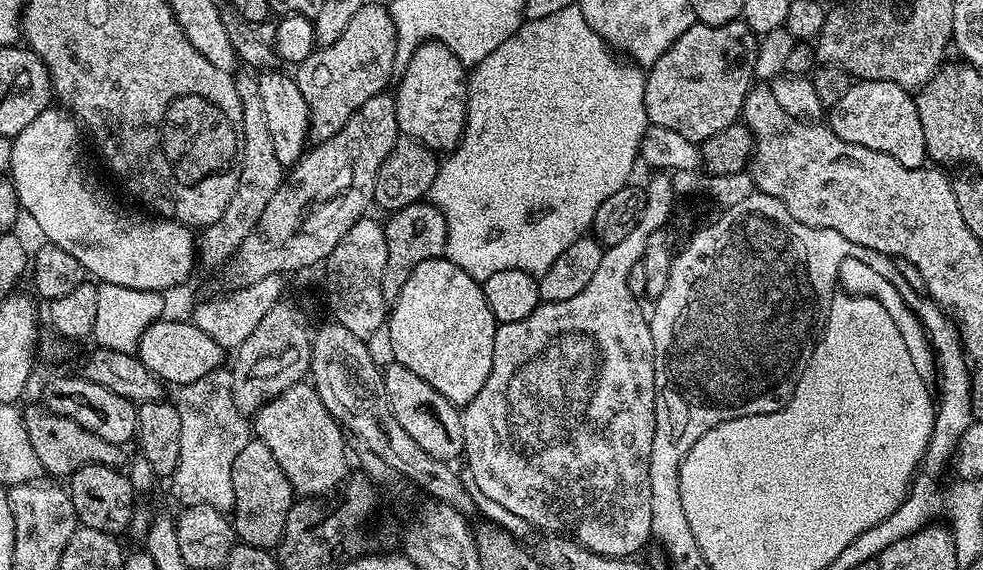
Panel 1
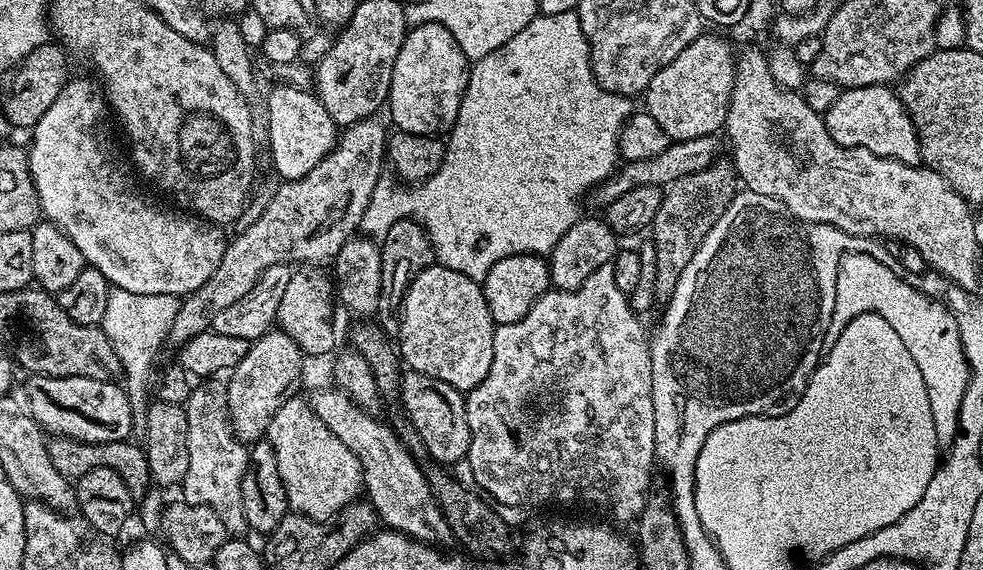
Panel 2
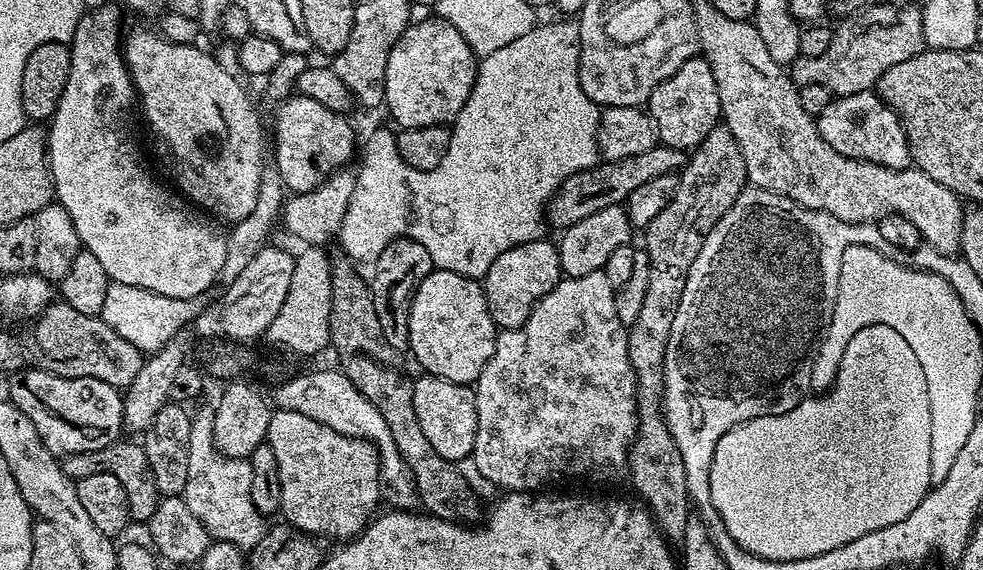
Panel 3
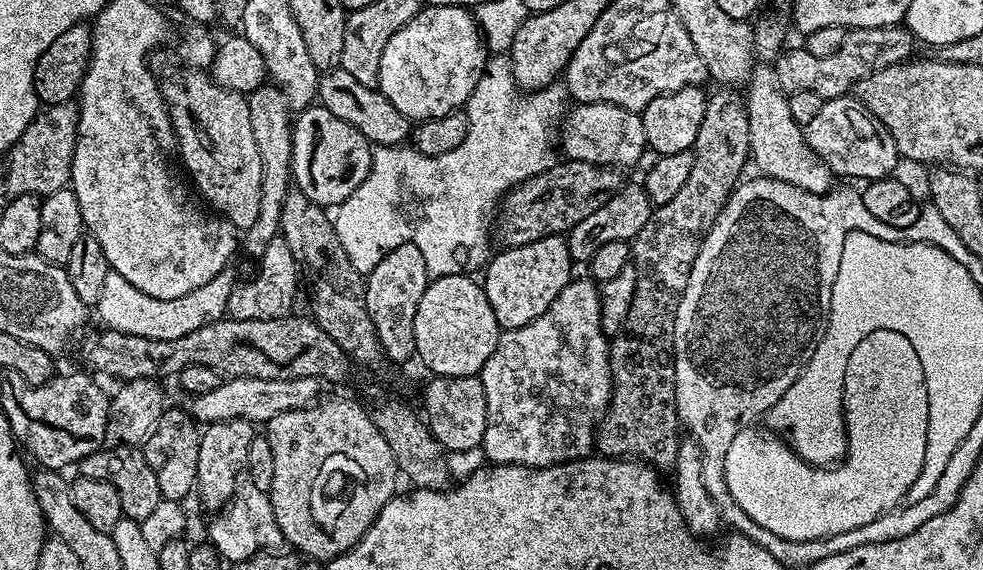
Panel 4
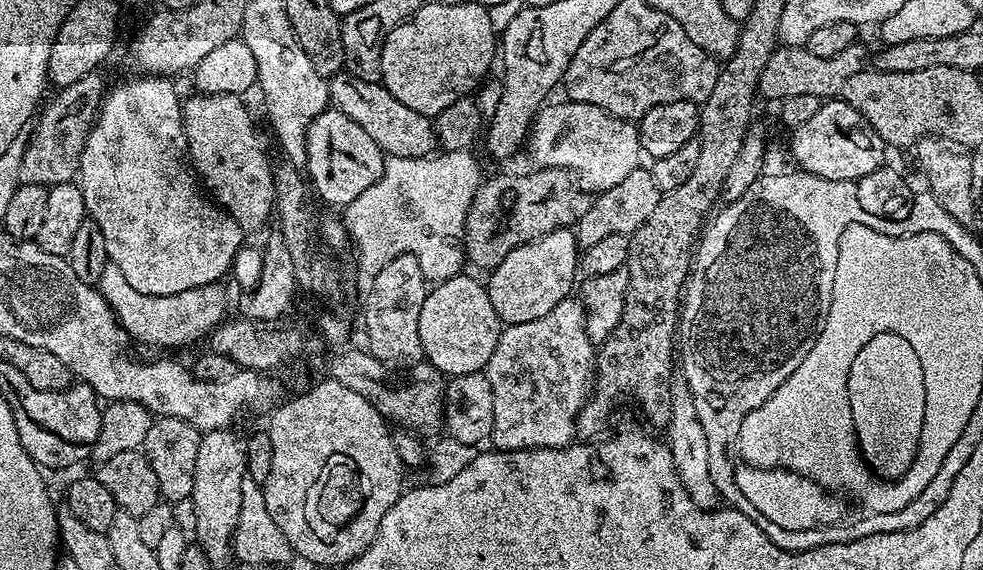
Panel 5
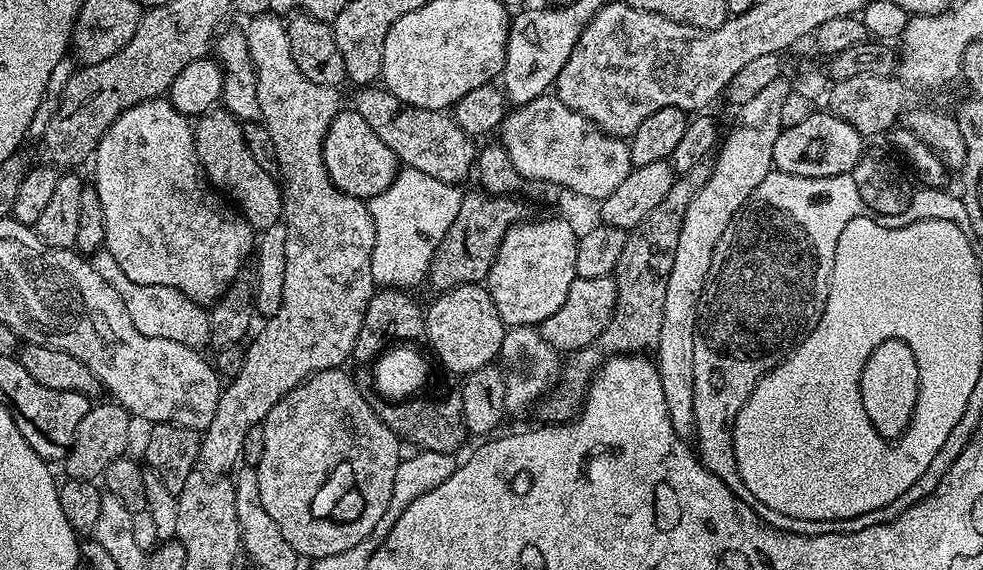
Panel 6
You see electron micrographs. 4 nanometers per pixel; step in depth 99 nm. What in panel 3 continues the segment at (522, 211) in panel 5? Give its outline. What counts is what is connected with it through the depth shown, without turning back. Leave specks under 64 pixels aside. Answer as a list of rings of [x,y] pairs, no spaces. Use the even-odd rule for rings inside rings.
[[[657,143],[656,147],[646,150],[643,154],[634,154],[630,158],[598,162],[587,172],[576,172],[570,178],[566,178],[566,182],[562,182],[556,187],[555,194],[552,195],[552,199],[546,205],[547,223],[551,227],[553,224],[556,230],[563,230],[574,226],[574,222],[582,222],[582,218],[590,218],[590,214],[598,214],[598,210],[606,210],[606,206],[623,205],[627,201],[628,195],[634,190],[638,190],[638,186],[642,186],[642,182],[650,182],[650,178],[658,178],[662,174],[679,173],[685,163],[685,149],[671,148],[662,143]]]

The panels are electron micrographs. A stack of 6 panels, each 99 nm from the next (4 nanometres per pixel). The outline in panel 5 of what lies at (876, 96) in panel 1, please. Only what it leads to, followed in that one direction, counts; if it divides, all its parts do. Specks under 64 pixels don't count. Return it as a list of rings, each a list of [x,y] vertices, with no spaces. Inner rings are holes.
[[[832,98],[821,103],[818,114],[813,114],[804,125],[791,129],[790,136],[792,136],[792,156],[796,159],[795,167],[799,171],[809,172],[818,178],[858,181],[871,171],[878,170],[886,160],[884,141],[864,121],[862,114],[858,114],[858,110],[854,110],[854,106],[850,106],[843,98]]]

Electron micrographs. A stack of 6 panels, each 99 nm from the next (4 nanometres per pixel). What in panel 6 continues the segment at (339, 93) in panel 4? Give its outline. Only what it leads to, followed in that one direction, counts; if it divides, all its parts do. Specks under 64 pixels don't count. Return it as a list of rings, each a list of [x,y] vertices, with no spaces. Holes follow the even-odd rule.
[[[364,86],[353,98],[351,107],[370,125],[370,130],[394,150],[401,165],[430,174],[438,182],[459,185],[460,179],[473,171],[478,155],[478,144],[456,125],[451,115],[444,110],[429,108],[398,107],[396,95],[383,86]],[[396,108],[398,109],[396,112]]]

